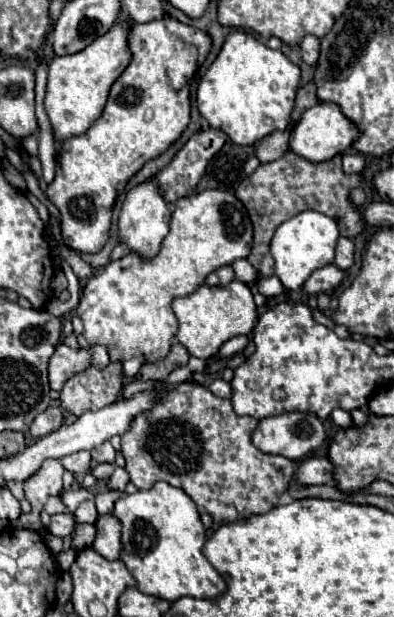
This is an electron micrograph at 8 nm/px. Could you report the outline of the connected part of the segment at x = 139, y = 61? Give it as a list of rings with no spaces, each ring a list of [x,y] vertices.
[[[172,17],[154,19],[144,25],[132,25],[128,31],[128,49],[130,49],[130,65],[128,69],[114,81],[108,103],[100,119],[84,133],[62,143],[62,151],[58,155],[56,179],[48,185],[48,199],[60,211],[62,223],[62,239],[64,243],[80,253],[98,253],[108,241],[110,233],[110,217],[112,207],[128,179],[150,159],[158,157],[168,149],[188,127],[190,123],[190,89],[188,79],[194,75],[198,63],[204,61],[212,47],[210,37],[190,25],[184,25]]]

